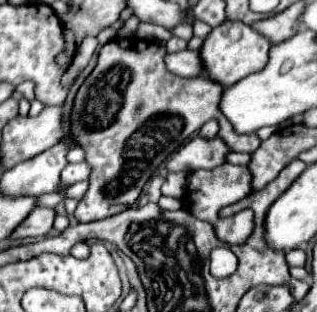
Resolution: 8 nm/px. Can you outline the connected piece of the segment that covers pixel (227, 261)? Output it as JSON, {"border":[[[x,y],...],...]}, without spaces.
{"border":[[[217,247],[211,251],[211,273],[215,277],[229,277],[233,275],[237,269],[237,257],[225,249],[225,247]]]}

